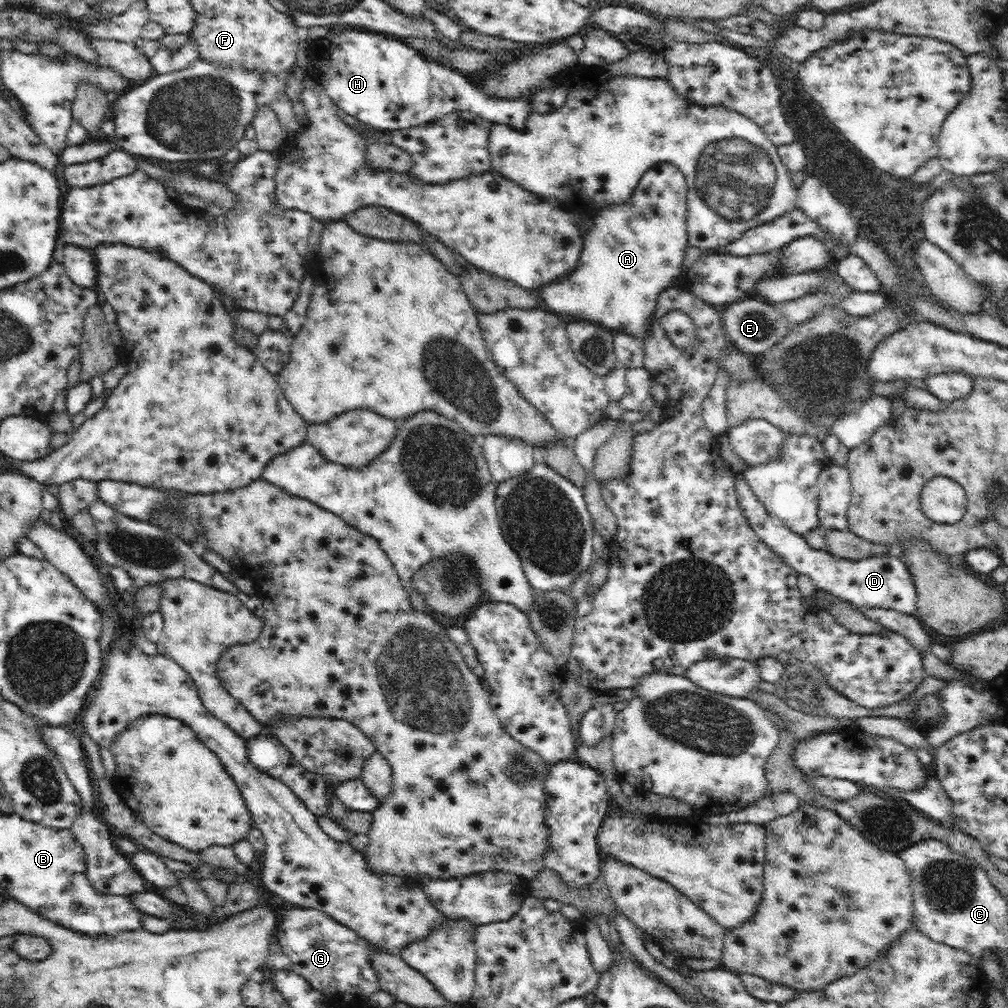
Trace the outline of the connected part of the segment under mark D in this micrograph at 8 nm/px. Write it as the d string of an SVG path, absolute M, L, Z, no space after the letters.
M745 473L736 474L735 487L739 505L750 526L754 529L755 535L774 552L777 552L793 570L799 574L807 574L817 589L827 591L830 595L858 608L882 607L908 614L916 610L917 590L912 575L907 566L903 564L901 557L894 557L886 553L850 561L834 556L825 548L812 548L807 543L805 535L792 532L768 514L766 507L758 500L745 479Z

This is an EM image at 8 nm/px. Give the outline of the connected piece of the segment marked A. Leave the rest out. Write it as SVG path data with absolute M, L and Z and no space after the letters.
M656 164L654 168L650 168L644 178L640 180L638 188L634 190L630 202L624 202L624 204L610 204L610 206L604 206L600 210L596 210L594 214L586 215L586 219L590 219L590 230L586 234L582 234L583 238L583 248L578 258L578 264L576 268L572 270L564 278L558 278L550 284L541 287L541 302L543 308L546 310L557 313L557 314L568 314L574 316L576 320L589 321L590 323L600 323L604 327L609 328L612 332L617 333L626 333L636 337L636 339L644 339L647 331L649 330L648 326L651 324L651 320L654 315L654 310L656 310L656 302L658 301L658 294L663 292L664 289L667 289L671 286L672 280L676 278L682 271L682 260L684 260L684 254L686 247L689 245L688 240L688 231L686 228L687 225L687 192L686 192L686 180L684 180L684 175L681 170L678 170L676 166L672 164Z

